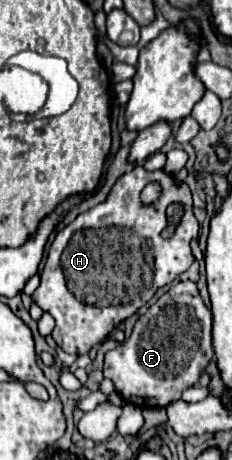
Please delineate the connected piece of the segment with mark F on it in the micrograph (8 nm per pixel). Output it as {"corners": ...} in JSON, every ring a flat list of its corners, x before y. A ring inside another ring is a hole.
{"corners":[[186,280,186,282,178,282,174,284,168,292,164,292,156,304,150,306,150,318,146,322,146,330,142,334,142,338,130,338,120,342,114,350,106,352,104,358,104,378,110,378,116,386,116,392,122,396,124,402,134,404,138,408,150,408,150,406,168,406,170,402,180,400,182,392,190,386,196,384,196,380,200,378,200,374,204,372,204,368,208,366,208,362,214,356,212,350,212,314,206,308,206,304,200,298,200,292,196,288,196,282]]}

